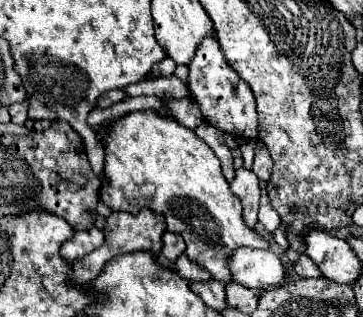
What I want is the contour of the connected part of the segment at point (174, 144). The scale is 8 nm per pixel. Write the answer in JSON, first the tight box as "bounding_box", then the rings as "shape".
{"bounding_box":[100,110,268,282],"shape":[[[154,110],[128,112],[118,120],[110,122],[106,136],[102,138],[104,146],[104,184],[100,188],[100,200],[118,212],[136,214],[142,208],[150,208],[156,214],[164,216],[166,230],[180,232],[186,240],[186,256],[206,268],[212,278],[220,282],[230,282],[230,272],[226,270],[226,256],[230,250],[240,246],[250,248],[268,248],[268,242],[250,230],[242,220],[242,204],[232,194],[226,178],[222,176],[220,162],[216,154],[194,134],[194,130],[184,128],[172,116],[162,116]]]}

